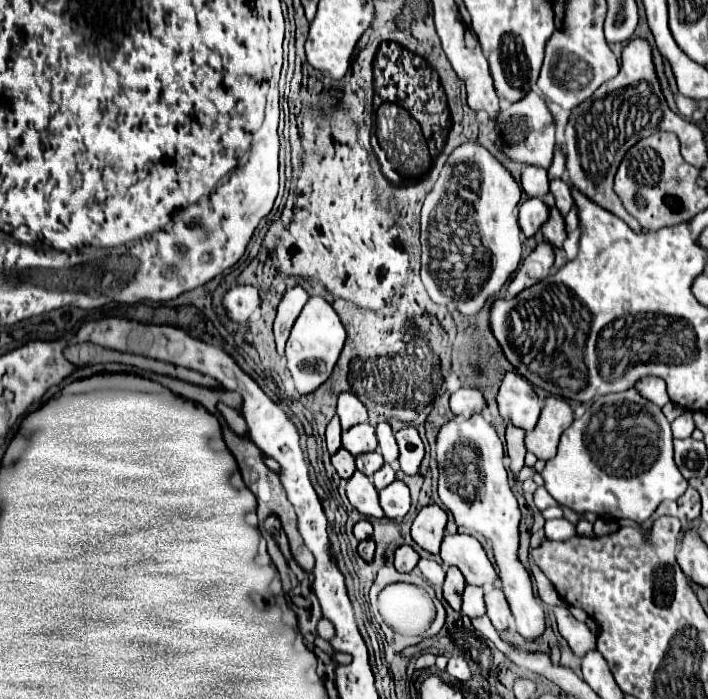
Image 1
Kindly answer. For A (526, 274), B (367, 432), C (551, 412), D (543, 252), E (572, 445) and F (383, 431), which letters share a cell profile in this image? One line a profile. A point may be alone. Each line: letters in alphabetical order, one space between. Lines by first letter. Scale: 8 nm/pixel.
A D
B
C
E
F

